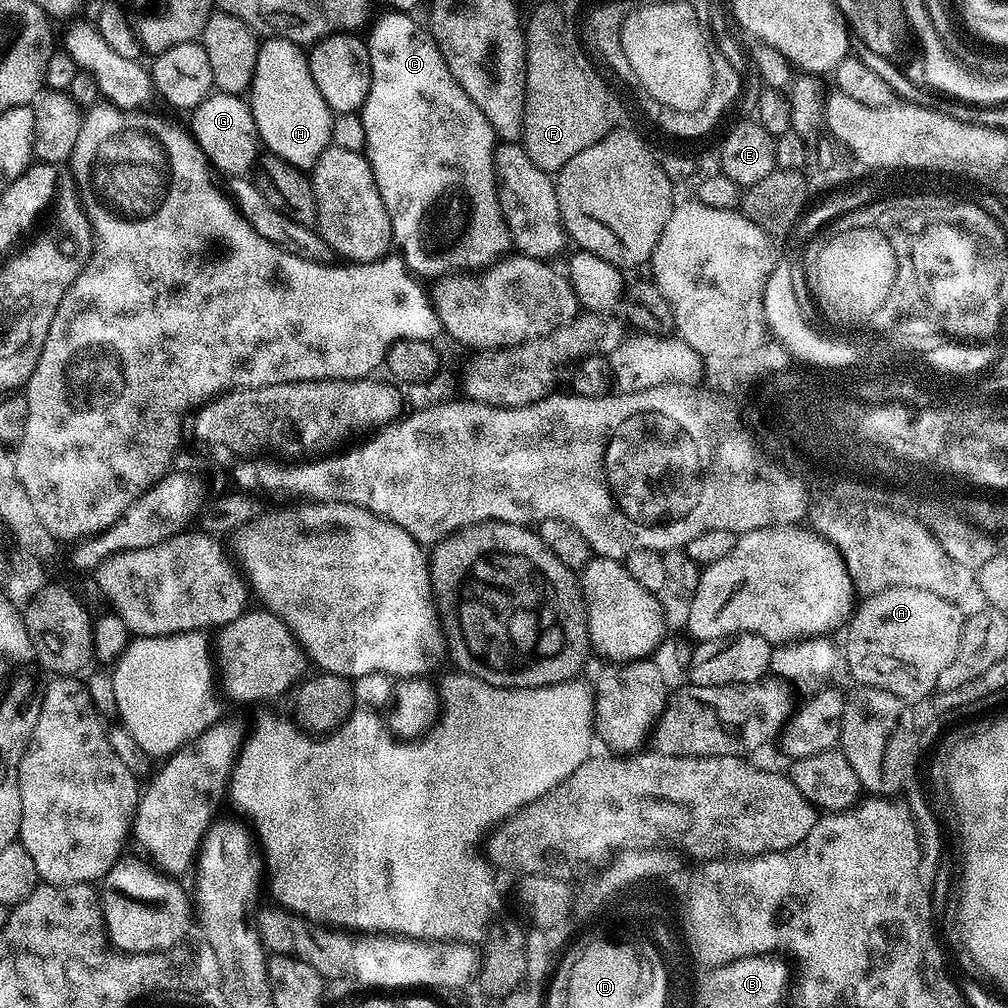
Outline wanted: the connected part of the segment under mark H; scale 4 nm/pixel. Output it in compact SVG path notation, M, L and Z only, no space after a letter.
M268 38L258 50L252 86L246 99L252 106L261 145L289 168L311 170L332 144L333 111L326 106L310 74L307 51L289 40Z

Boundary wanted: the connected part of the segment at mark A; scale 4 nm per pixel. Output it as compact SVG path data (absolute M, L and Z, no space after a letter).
M914 586L887 588L881 592L875 592L872 596L864 596L862 602L864 604L857 603L855 605L854 611L847 621L846 631L848 630L848 633L844 636L844 648L842 644L842 660L843 663L844 660L848 663L849 674L857 680L855 682L857 685L886 690L909 702L917 702L916 700L924 699L924 701L927 701L937 691L936 683L938 682L938 677L942 675L942 669L953 660L954 654L958 654L958 638L962 638L962 626L966 619L965 613L953 601L946 598L938 598L938 594L930 594L930 590L918 590Z

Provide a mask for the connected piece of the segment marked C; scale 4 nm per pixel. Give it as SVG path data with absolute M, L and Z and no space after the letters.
M388 10L385 13L385 16L377 18L372 33L366 36L372 77L370 78L368 97L359 114L366 134L364 152L368 157L368 165L372 167L374 182L378 186L378 194L388 211L393 245L397 249L400 247L398 252L408 267L408 271L420 278L425 278L424 276L445 278L453 274L464 274L469 270L483 270L495 264L512 248L512 239L508 233L508 227L500 209L500 199L496 193L496 171L494 170L494 154L498 143L496 131L492 129L490 122L486 122L486 114L482 114L482 110L478 110L478 106L474 106L474 102L470 102L466 90L462 90L462 86L458 86L454 74L450 74L450 70L438 50L436 39L427 27L421 21L419 24L415 20L417 17L412 14L395 10Z

